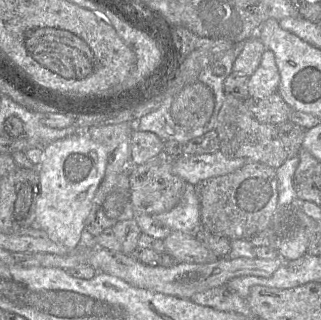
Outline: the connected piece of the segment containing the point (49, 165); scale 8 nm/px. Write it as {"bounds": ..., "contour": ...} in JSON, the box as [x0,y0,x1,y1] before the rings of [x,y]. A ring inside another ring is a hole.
{"bounds":[31,134,106,251],"contour":[[[74,134],[49,144],[43,150],[38,166],[40,192],[31,228],[44,231],[53,242],[75,251],[93,199],[104,178],[106,165],[105,147],[93,141],[88,134]]]}

